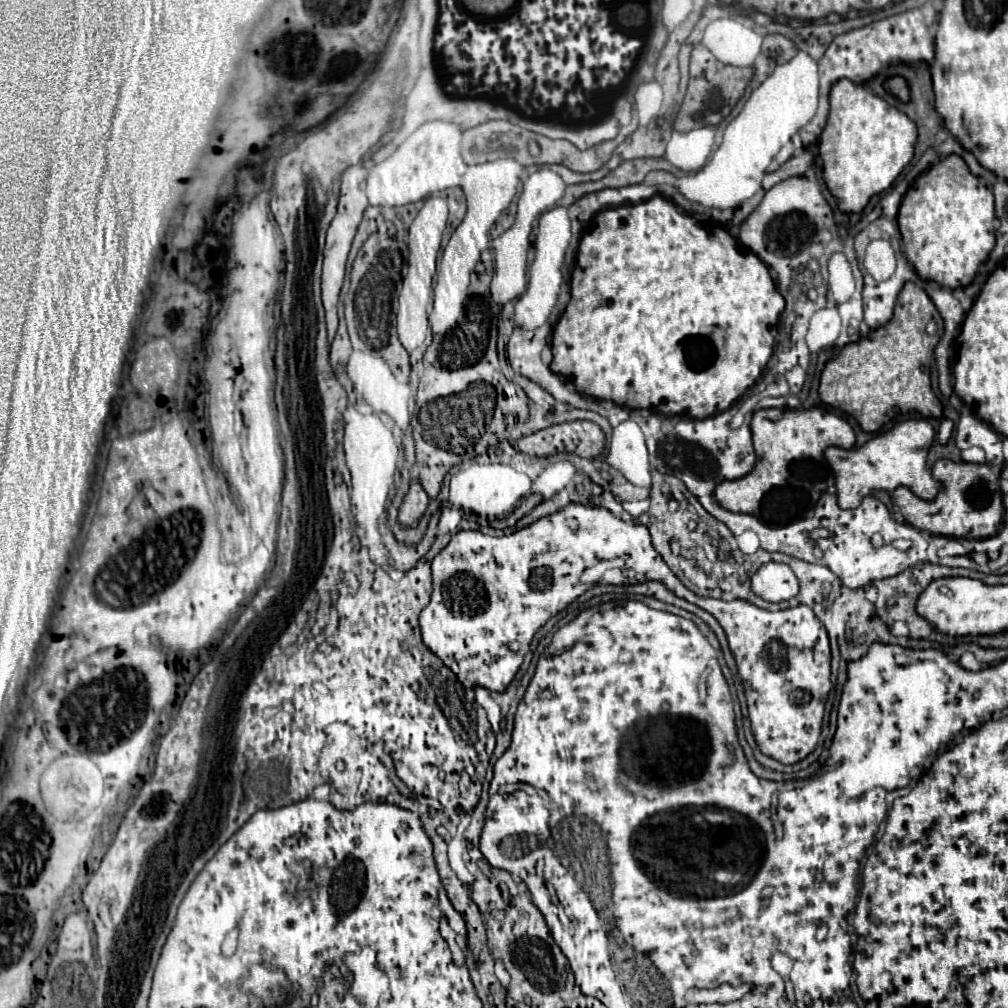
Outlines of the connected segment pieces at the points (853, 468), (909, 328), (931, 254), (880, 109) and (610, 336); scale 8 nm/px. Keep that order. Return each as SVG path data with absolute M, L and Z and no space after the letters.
M909 419L897 423L891 431L869 439L863 447L853 447L853 449L827 447L825 459L835 475L839 507L853 509L871 491L879 491L879 489L893 491L899 485L907 485L921 499L933 499L941 487L927 469L927 451L933 439L935 439L935 431L925 419Z
M909 281L899 293L895 315L887 325L869 331L867 337L861 337L855 343L845 345L837 357L827 361L821 371L821 401L853 415L867 433L881 429L885 425L885 415L893 419L901 413L917 411L923 417L943 417L941 401L931 391L929 381L929 367L939 341L939 335L931 337L925 333L929 319L937 321L941 333L943 327L937 307L919 285Z
M949 155L921 173L905 193L905 199L899 207L899 231L905 243L905 255L923 279L935 281L947 289L967 287L975 277L977 267L989 257L991 249L995 247L993 219L993 193L979 181L979 177L969 171L967 163L959 155Z
M849 79L833 83L829 103L829 119L819 139L823 179L841 213L861 213L869 199L889 189L903 167L911 161L917 127L905 113Z
M655 195L649 201L635 205L609 207L597 213L591 231L585 233L579 243L577 267L571 275L571 301L553 329L551 371L569 379L577 387L577 391L589 397L607 399L629 409L649 409L661 415L679 415L691 419L711 417L721 411L727 411L767 369L767 363L773 355L773 343L777 337L777 321L783 309L785 299L777 291L767 265L761 259L757 259L753 251L749 251L735 237L731 237L723 227L715 227L711 231L701 227L693 217L677 211L677 207L661 195Z

